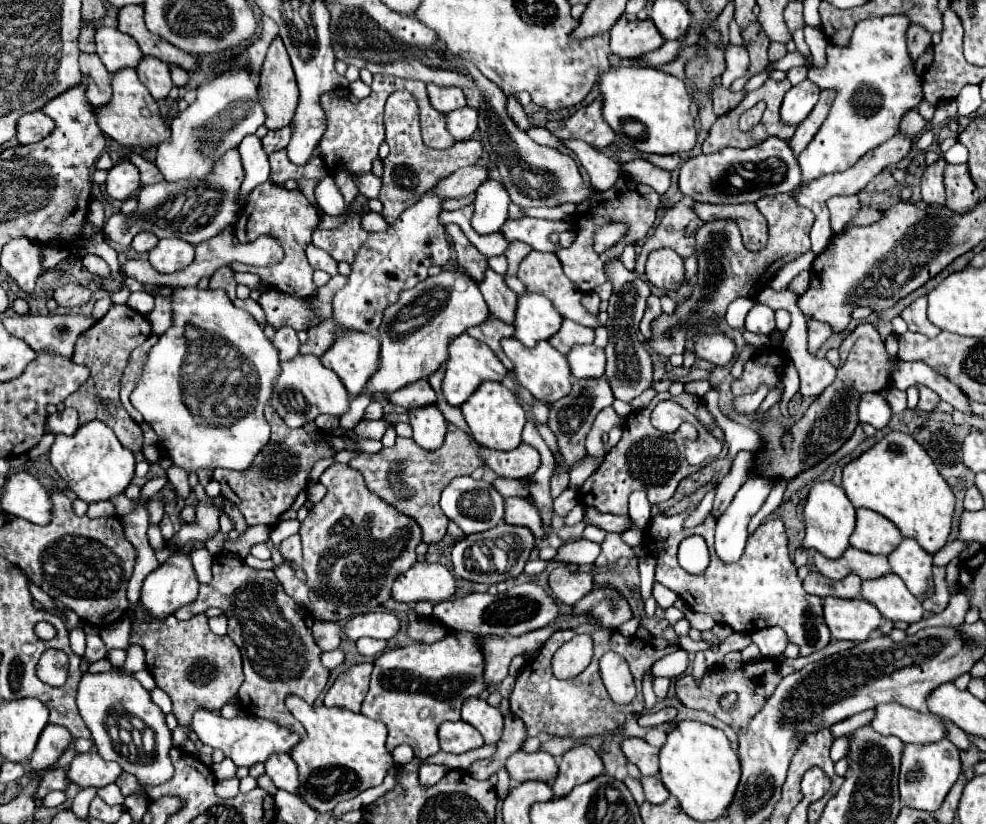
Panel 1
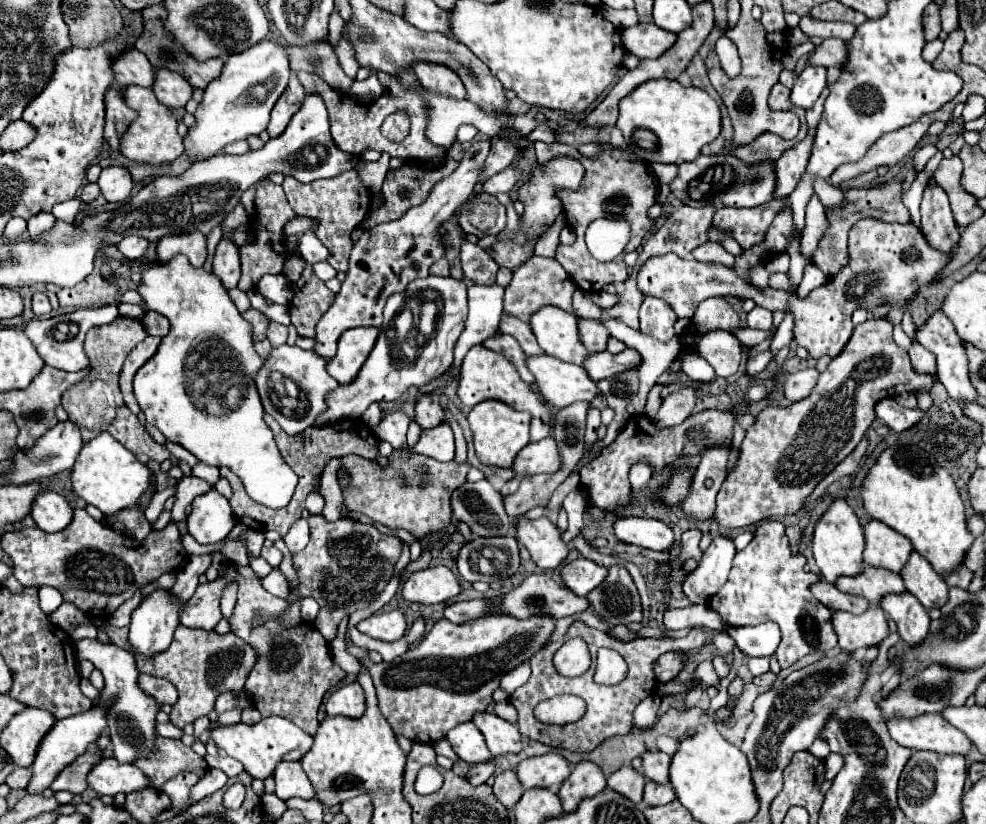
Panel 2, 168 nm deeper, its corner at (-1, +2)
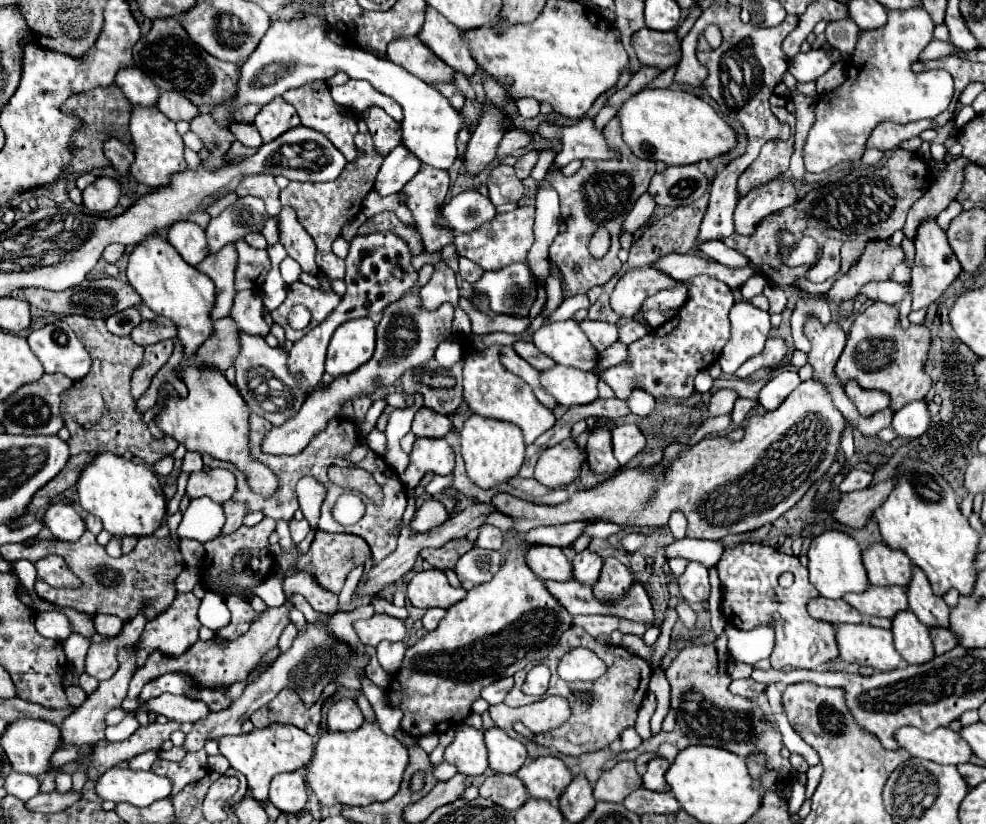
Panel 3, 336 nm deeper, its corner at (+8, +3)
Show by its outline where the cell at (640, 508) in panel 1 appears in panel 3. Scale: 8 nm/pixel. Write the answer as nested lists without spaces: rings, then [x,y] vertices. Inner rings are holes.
[[[633,424],[615,426],[611,430],[611,446],[619,464],[627,464],[635,454],[639,454],[645,448],[645,436]]]

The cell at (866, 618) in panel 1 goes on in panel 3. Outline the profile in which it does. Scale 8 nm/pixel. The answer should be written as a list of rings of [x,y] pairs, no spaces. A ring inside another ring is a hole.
[[[837,624],[839,656],[857,666],[891,672],[901,666],[901,656],[893,646],[893,632],[869,624]]]

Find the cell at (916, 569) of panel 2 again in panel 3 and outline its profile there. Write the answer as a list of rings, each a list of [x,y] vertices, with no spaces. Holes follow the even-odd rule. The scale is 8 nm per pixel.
[[[915,568],[911,588],[907,588],[907,598],[911,612],[927,628],[949,628],[951,608],[931,592],[931,584],[919,568]]]

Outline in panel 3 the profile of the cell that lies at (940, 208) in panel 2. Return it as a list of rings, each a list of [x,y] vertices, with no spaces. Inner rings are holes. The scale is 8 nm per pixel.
[[[927,220],[925,224],[919,226],[915,238],[915,250],[917,252],[911,278],[911,294],[913,294],[913,310],[919,310],[933,304],[947,290],[947,286],[951,286],[957,280],[957,276],[961,274],[961,264],[947,244],[947,234],[937,226],[935,220]]]

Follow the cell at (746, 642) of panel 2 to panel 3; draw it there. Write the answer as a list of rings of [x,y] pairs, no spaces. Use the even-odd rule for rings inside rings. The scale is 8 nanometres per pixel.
[[[729,626],[725,630],[729,638],[729,652],[733,660],[745,664],[757,664],[771,656],[773,650],[773,628],[755,628],[751,632],[739,632],[739,628]]]

